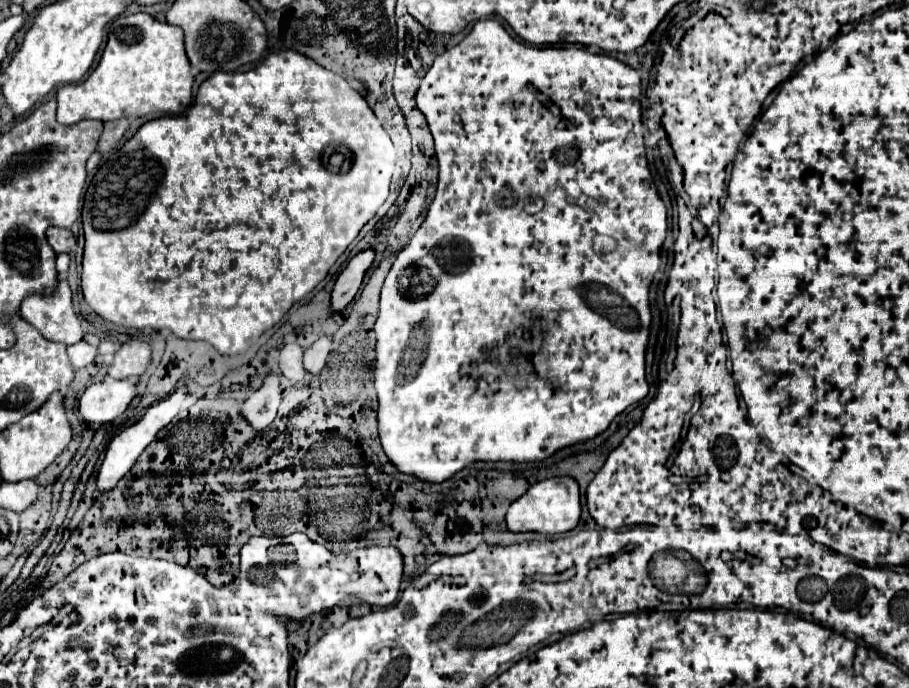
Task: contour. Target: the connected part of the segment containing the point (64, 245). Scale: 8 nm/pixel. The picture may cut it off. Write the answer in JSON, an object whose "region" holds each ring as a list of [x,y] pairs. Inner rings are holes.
{"region":[[[50,228],[46,232],[46,238],[48,238],[48,244],[54,248],[56,254],[70,252],[72,246],[76,244],[76,238],[74,238],[72,230],[66,230],[66,228]]]}

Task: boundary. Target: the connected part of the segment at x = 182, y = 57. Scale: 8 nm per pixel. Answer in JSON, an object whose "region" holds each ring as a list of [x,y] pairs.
{"region":[[[150,14],[120,16],[108,26],[106,50],[86,82],[58,88],[56,120],[70,126],[86,118],[106,122],[126,116],[182,114],[192,98],[192,82],[180,28],[162,24]]]}

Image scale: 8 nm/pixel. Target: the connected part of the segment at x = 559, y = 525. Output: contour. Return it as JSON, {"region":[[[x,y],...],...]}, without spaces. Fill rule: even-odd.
{"region":[[[548,478],[534,484],[524,496],[510,504],[506,526],[510,532],[538,532],[546,536],[564,534],[578,526],[580,520],[580,492],[574,478]]]}

